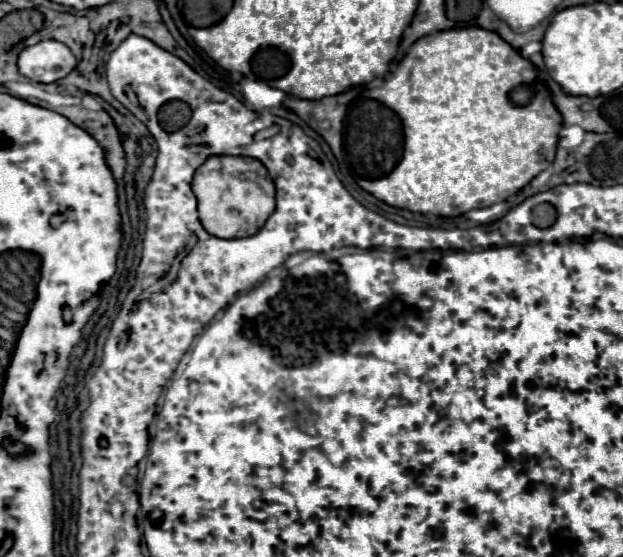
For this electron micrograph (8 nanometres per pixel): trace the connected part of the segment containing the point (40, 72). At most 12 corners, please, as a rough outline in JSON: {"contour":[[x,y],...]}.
{"contour":[[54,39],[18,55],[18,71],[38,83],[64,79],[72,51]]}

